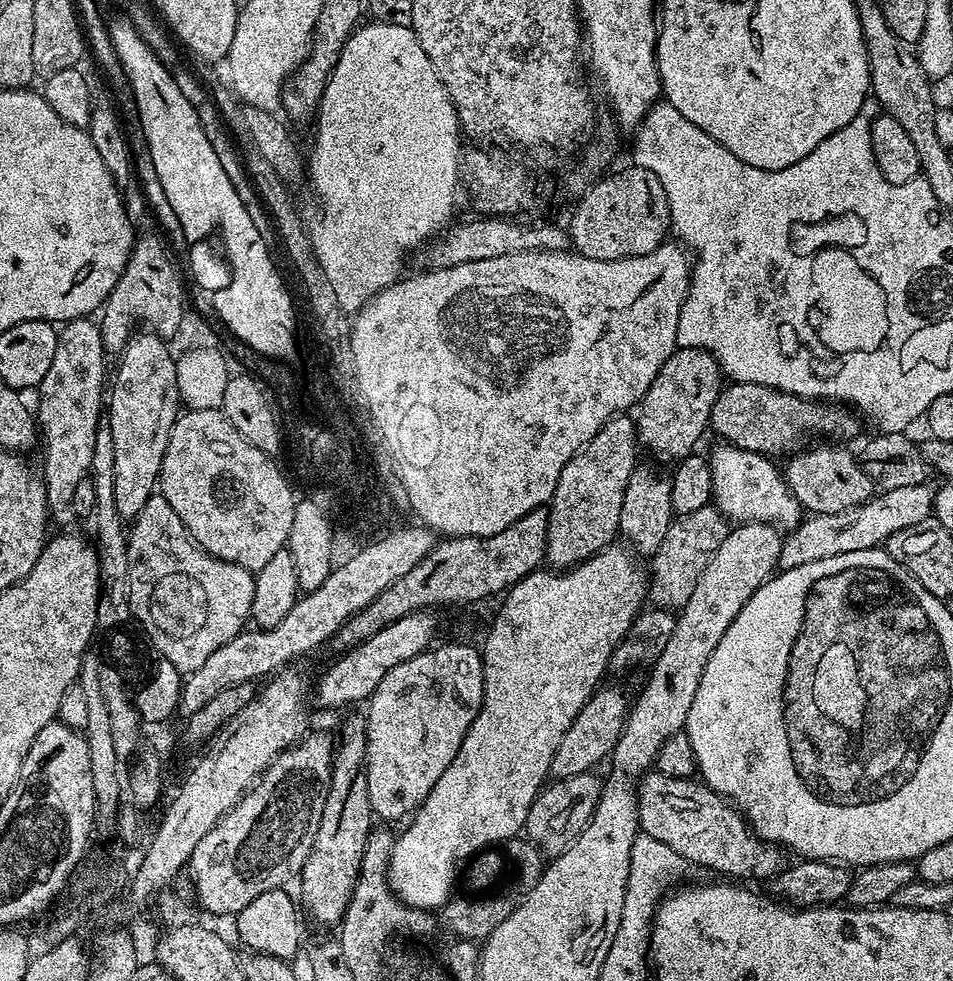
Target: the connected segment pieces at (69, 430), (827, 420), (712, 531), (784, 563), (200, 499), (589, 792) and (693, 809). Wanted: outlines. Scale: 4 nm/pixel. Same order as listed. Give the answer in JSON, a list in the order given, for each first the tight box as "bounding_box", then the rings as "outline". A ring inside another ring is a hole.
[{"bounding_box":[34,318,106,530],"outline":[[[81,318],[79,320],[69,320],[56,333],[56,349],[54,350],[54,362],[50,362],[50,370],[46,370],[46,378],[42,378],[42,382],[40,383],[40,386],[38,389],[38,395],[40,395],[40,405],[38,406],[35,405],[34,415],[38,421],[38,432],[39,432],[39,435],[42,437],[42,444],[44,440],[44,472],[42,471],[42,479],[44,481],[44,489],[46,490],[46,502],[48,503],[48,514],[49,514],[49,517],[51,517],[51,519],[55,521],[55,523],[57,520],[57,522],[60,523],[62,527],[64,527],[61,529],[64,529],[64,530],[71,529],[68,527],[70,527],[71,524],[74,522],[77,523],[77,520],[78,520],[76,511],[74,510],[74,486],[78,486],[78,482],[84,480],[89,475],[89,473],[91,473],[91,458],[93,458],[94,456],[95,434],[96,432],[98,432],[98,424],[99,424],[99,418],[101,416],[101,413],[103,413],[106,408],[106,376],[104,380],[104,359],[106,359],[106,353],[104,350],[104,343],[102,342],[102,334],[100,333],[99,323],[97,323],[97,321],[92,318]]]},{"bounding_box":[711,382,858,458],"outline":[[[728,382],[721,387],[712,407],[711,431],[720,435],[726,444],[733,444],[742,450],[763,452],[769,458],[777,458],[783,452],[791,453],[796,443],[807,432],[817,432],[820,438],[832,442],[848,442],[856,432],[858,416],[851,407],[839,402],[819,398],[808,400],[789,392],[780,392],[770,386],[758,386],[750,382]],[[792,448],[792,449],[791,449]]]},{"bounding_box":[648,506,729,610],"outline":[[[715,506],[699,508],[673,519],[670,530],[666,530],[666,538],[662,538],[658,550],[650,558],[648,596],[657,609],[679,610],[690,602],[690,594],[694,594],[694,586],[698,586],[706,562],[710,562],[714,550],[722,546],[722,538],[726,538],[729,530],[729,521]]]},{"bounding_box":[780,482,936,569],"outline":[[[925,482],[918,486],[898,486],[873,495],[865,504],[850,510],[838,510],[838,514],[812,514],[801,519],[795,528],[783,537],[780,545],[781,569],[802,566],[806,562],[818,562],[822,558],[834,558],[834,554],[846,554],[854,550],[879,548],[898,530],[906,526],[918,526],[918,522],[929,519],[934,512],[936,488]]]},{"bounding_box":[159,410,297,570],"outline":[[[184,410],[176,417],[170,430],[170,442],[166,442],[166,454],[162,458],[159,495],[170,502],[174,514],[182,518],[188,535],[205,552],[226,562],[255,570],[266,566],[273,554],[278,554],[288,542],[290,525],[294,523],[297,493],[292,493],[284,472],[267,452],[250,446],[220,410]]]},{"bounding_box":[523,772,601,857],"outline":[[[583,772],[570,778],[553,779],[543,790],[536,793],[536,800],[530,806],[523,831],[545,857],[561,856],[582,834],[598,806],[601,777],[592,772]]]},{"bounding_box":[636,770,786,882],"outline":[[[649,770],[640,777],[636,789],[636,809],[640,819],[640,832],[650,838],[658,838],[665,846],[670,846],[689,865],[697,864],[700,868],[709,868],[712,872],[721,872],[721,877],[731,878],[736,882],[767,882],[777,876],[786,866],[785,849],[779,844],[770,844],[761,839],[749,827],[743,814],[736,805],[714,789],[696,778],[670,778],[666,774]]]}]

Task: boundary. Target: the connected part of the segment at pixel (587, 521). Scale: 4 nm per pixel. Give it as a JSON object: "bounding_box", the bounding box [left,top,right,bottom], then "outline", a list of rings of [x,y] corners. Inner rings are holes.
{"bounding_box":[544,415,638,570],"outline":[[[631,415],[610,418],[590,442],[562,470],[558,486],[547,505],[548,541],[544,551],[547,563],[556,570],[575,568],[617,539],[622,518],[622,498],[626,498],[626,482],[638,467],[636,422]]]}

